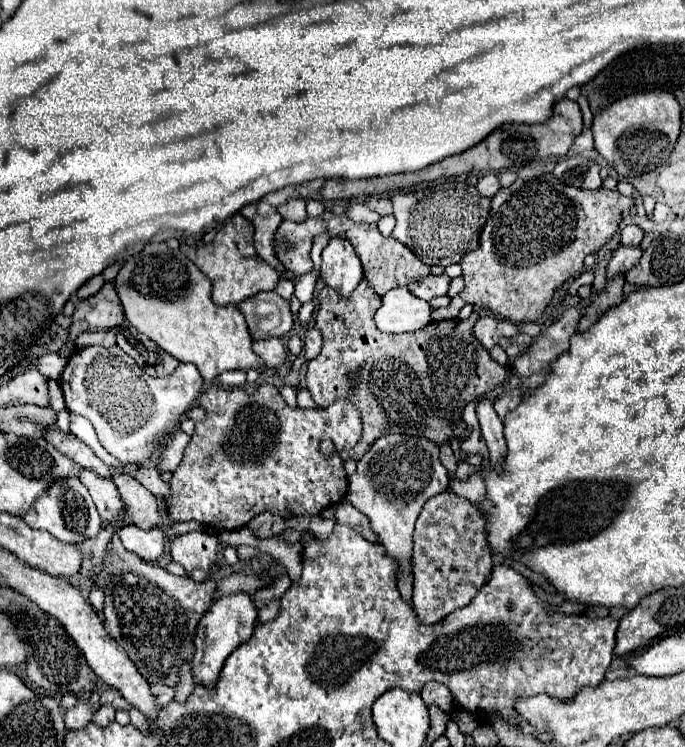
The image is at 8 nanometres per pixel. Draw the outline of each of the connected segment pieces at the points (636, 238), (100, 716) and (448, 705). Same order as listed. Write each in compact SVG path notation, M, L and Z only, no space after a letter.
M625 226L621 230L621 246L639 246L643 240L643 230L639 226Z
M101 706L97 712L95 712L95 716L93 716L93 724L95 726L101 726L101 728L105 728L107 724L111 724L115 720L115 708L111 708L111 706Z
M427 682L423 686L423 690L421 690L421 698L425 700L427 706L429 704L437 704L443 712L453 710L453 706L455 706L455 698L451 696L449 688L439 684L439 682Z

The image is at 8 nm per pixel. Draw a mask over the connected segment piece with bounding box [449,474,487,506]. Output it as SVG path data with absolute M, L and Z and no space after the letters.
M481 474L469 476L469 480L465 480L465 482L453 482L453 484L449 484L449 488L455 494L471 500L475 506L481 506L487 500L487 488L485 488L485 482L483 482Z

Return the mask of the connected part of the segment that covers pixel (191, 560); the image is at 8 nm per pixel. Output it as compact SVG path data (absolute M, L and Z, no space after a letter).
M189 532L181 534L171 544L171 556L181 564L187 576L195 582L205 582L211 574L211 568L217 564L223 544L217 536L207 532Z

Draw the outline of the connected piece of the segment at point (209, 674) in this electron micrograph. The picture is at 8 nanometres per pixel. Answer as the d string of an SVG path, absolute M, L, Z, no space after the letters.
M239 590L235 594L213 600L213 604L209 606L209 610L205 612L205 616L199 622L199 626L203 626L205 638L203 638L203 644L197 646L195 656L193 656L193 674L199 678L201 684L213 686L217 682L217 676L221 672L225 658L235 648L239 648L243 642L247 642L251 638L255 622L257 622L257 608L255 608L253 596L247 594L245 590Z

